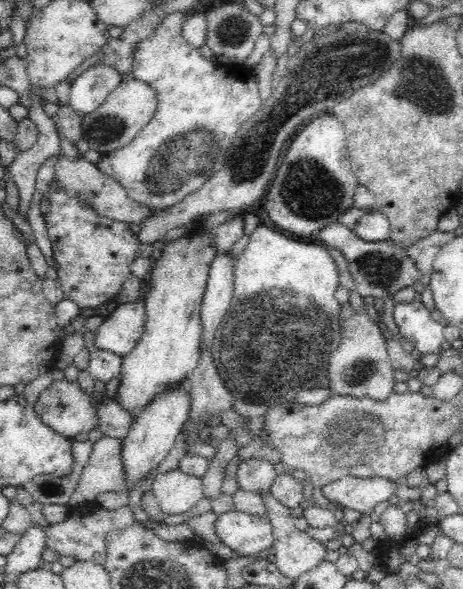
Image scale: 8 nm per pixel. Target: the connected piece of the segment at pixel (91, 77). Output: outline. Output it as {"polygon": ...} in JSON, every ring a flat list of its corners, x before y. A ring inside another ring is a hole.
{"polygon":[[95,65,84,70,70,84,68,104,82,115,93,112,121,82,121,73,107,65]]}

